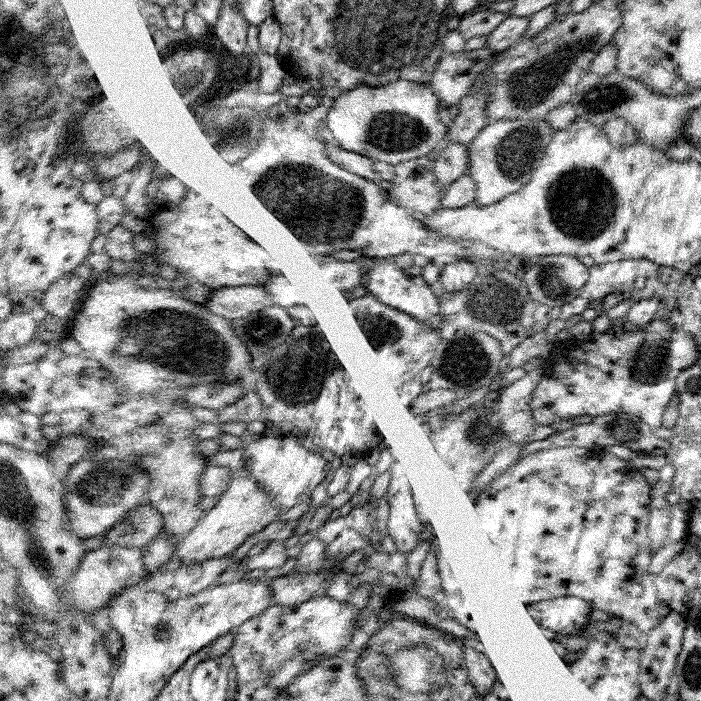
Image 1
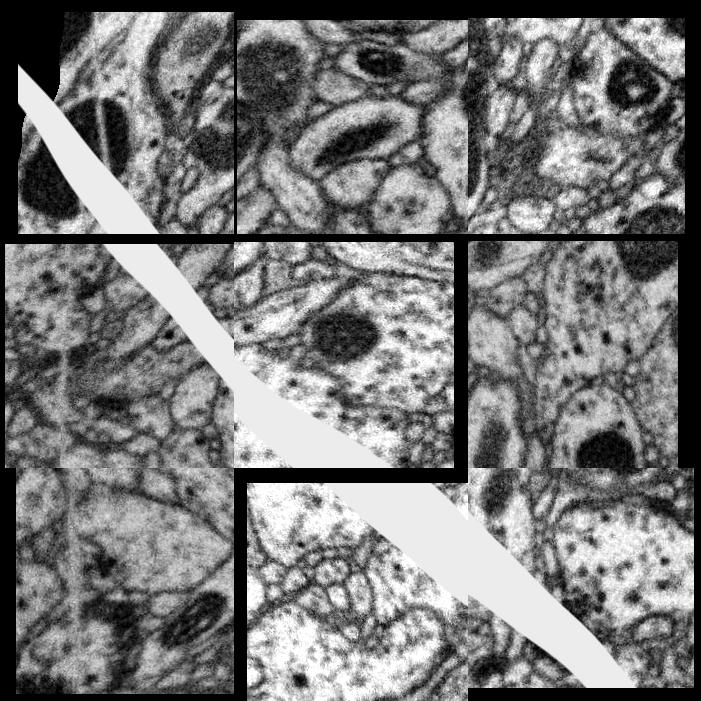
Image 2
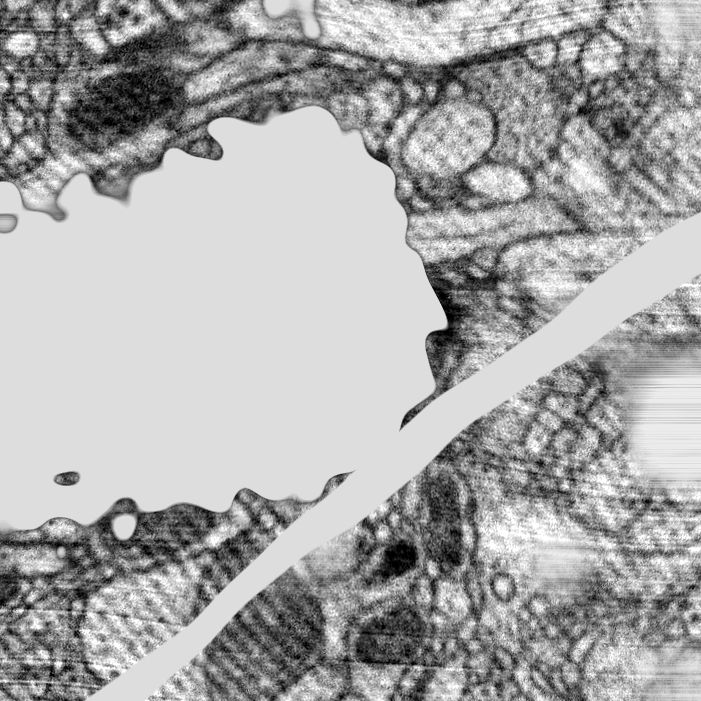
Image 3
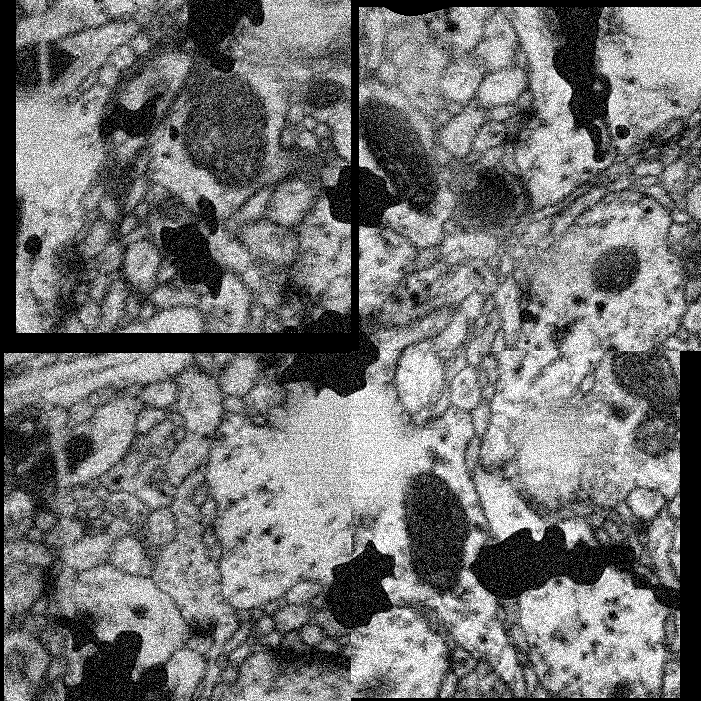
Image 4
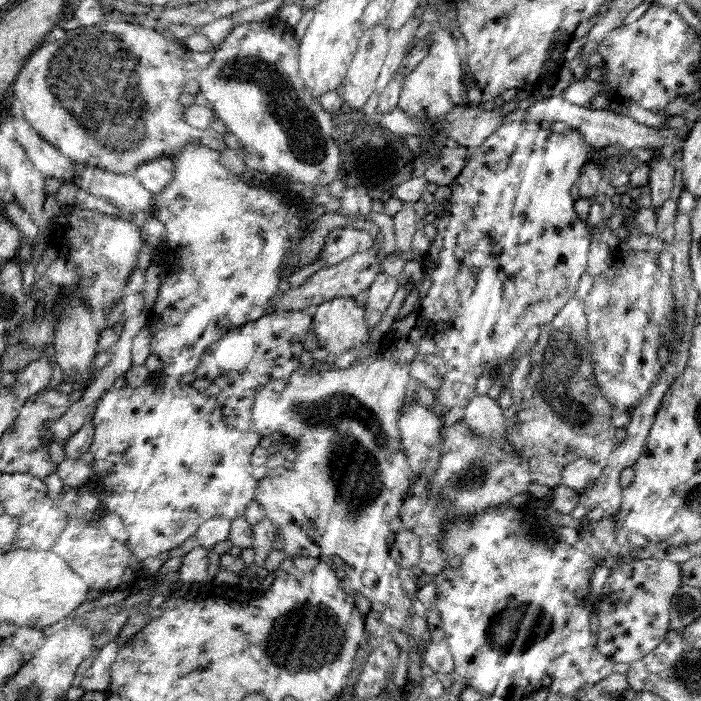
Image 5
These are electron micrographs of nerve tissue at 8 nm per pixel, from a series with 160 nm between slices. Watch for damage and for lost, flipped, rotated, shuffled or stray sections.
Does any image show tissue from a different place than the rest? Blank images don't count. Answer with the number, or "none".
3

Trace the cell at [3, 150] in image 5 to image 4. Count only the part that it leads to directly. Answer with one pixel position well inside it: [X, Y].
[141, 262]

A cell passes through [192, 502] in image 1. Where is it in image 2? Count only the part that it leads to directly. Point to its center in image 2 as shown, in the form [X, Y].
[191, 405]

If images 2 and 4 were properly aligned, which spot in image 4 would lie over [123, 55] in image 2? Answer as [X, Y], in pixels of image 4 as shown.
[70, 111]

